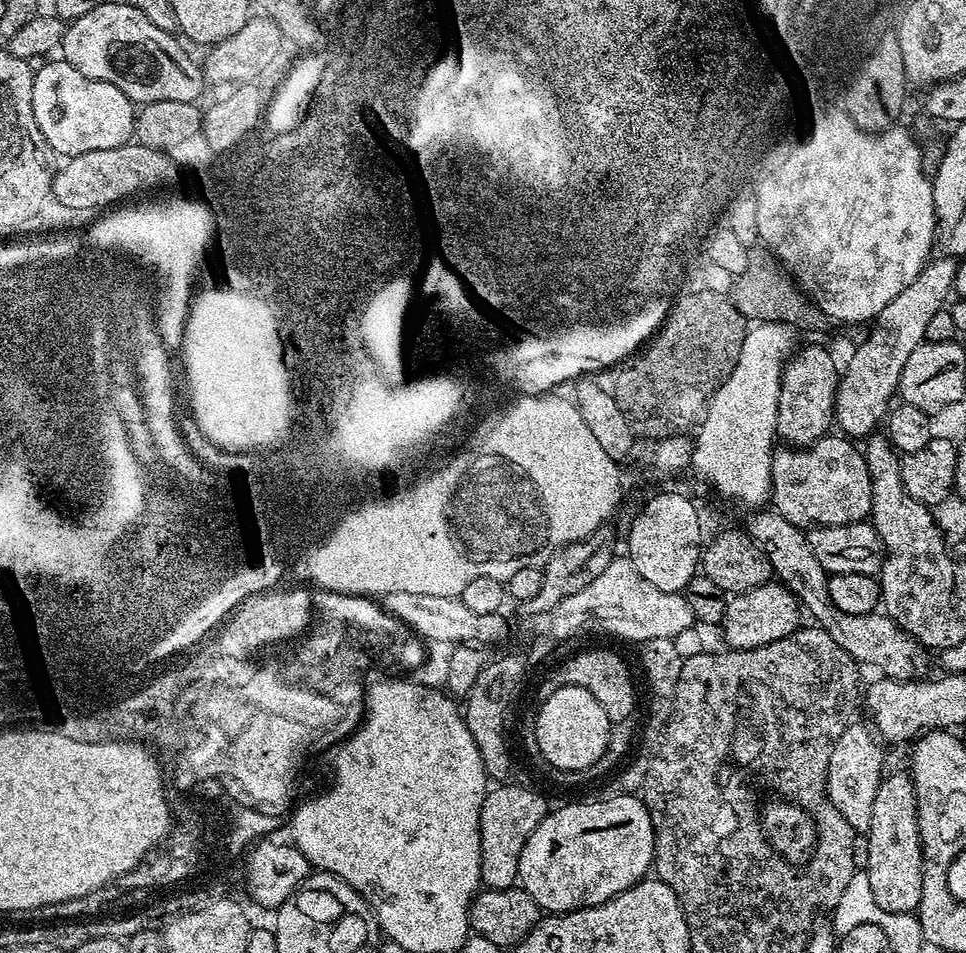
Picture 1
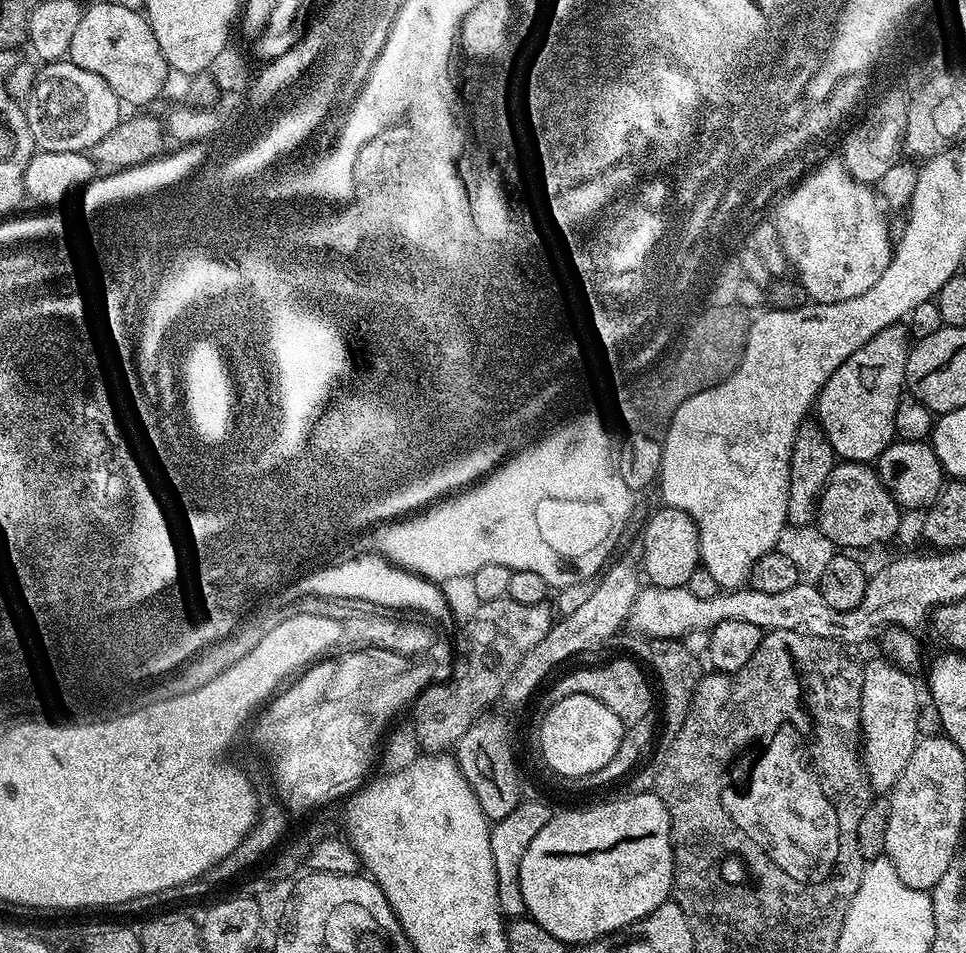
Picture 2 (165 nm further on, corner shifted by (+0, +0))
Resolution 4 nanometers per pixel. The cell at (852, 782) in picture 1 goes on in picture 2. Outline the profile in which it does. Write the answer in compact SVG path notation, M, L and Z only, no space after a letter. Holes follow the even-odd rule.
M888 658L872 660L863 665L864 681L860 695L860 734L862 737L862 767L868 778L868 787L873 793L891 792L898 782L902 770L906 770L906 762L910 762L910 754L914 754L914 746L918 739L916 727L920 724L920 696L916 693L916 684L905 669L899 668Z

